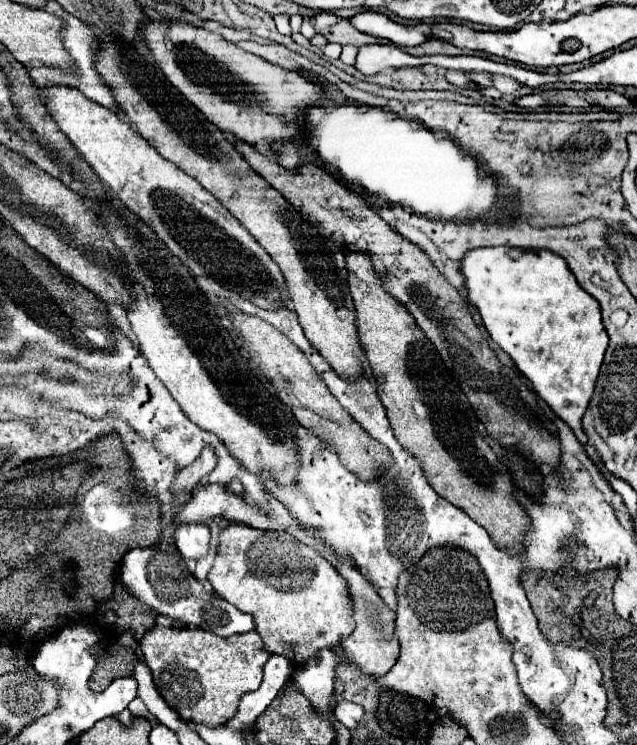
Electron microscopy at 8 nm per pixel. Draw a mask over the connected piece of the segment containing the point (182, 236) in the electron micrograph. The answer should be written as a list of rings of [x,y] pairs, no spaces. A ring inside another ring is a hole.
[[[50,85],[42,95],[48,113],[92,171],[124,201],[124,205],[128,205],[128,209],[154,229],[166,247],[180,257],[194,275],[210,277],[224,289],[264,309],[286,303],[288,289],[284,275],[258,241],[254,241],[216,197],[148,145],[126,119],[66,85]]]

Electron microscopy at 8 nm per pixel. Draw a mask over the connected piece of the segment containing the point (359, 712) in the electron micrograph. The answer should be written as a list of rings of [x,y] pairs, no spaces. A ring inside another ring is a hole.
[[[340,701],[340,705],[336,705],[334,709],[334,717],[348,729],[356,729],[360,723],[376,719],[374,715],[366,715],[360,705],[350,703],[350,701]]]

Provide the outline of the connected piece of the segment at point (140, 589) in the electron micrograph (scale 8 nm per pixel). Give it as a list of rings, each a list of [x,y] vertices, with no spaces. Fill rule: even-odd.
[[[164,535],[160,545],[153,547],[131,549],[122,559],[120,578],[132,595],[142,601],[144,605],[168,615],[172,619],[182,621],[184,625],[196,625],[200,629],[212,631],[218,637],[230,637],[236,633],[246,633],[254,629],[254,621],[250,613],[238,611],[232,603],[220,599],[218,595],[208,593],[202,583],[188,571],[184,559],[180,557],[174,543],[168,543]]]

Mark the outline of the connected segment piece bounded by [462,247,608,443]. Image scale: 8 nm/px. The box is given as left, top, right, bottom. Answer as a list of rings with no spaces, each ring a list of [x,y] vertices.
[[[480,247],[464,255],[462,273],[466,277],[468,299],[480,311],[492,341],[512,357],[516,367],[530,379],[534,391],[564,423],[570,425],[578,441],[586,443],[588,439],[580,423],[594,393],[598,369],[608,349],[608,333],[602,325],[598,301],[578,285],[566,261],[546,249],[526,251],[518,247]]]

